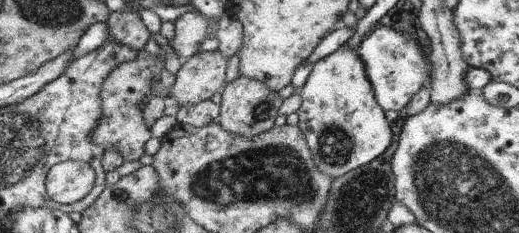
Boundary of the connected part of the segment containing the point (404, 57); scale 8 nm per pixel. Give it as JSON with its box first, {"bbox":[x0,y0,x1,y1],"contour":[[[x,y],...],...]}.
{"bbox":[357,26,431,112],"contour":[[[378,26],[364,36],[357,46],[358,57],[362,60],[374,101],[382,111],[398,112],[410,102],[411,97],[429,82],[431,63],[413,37],[393,30],[388,26]]]}

